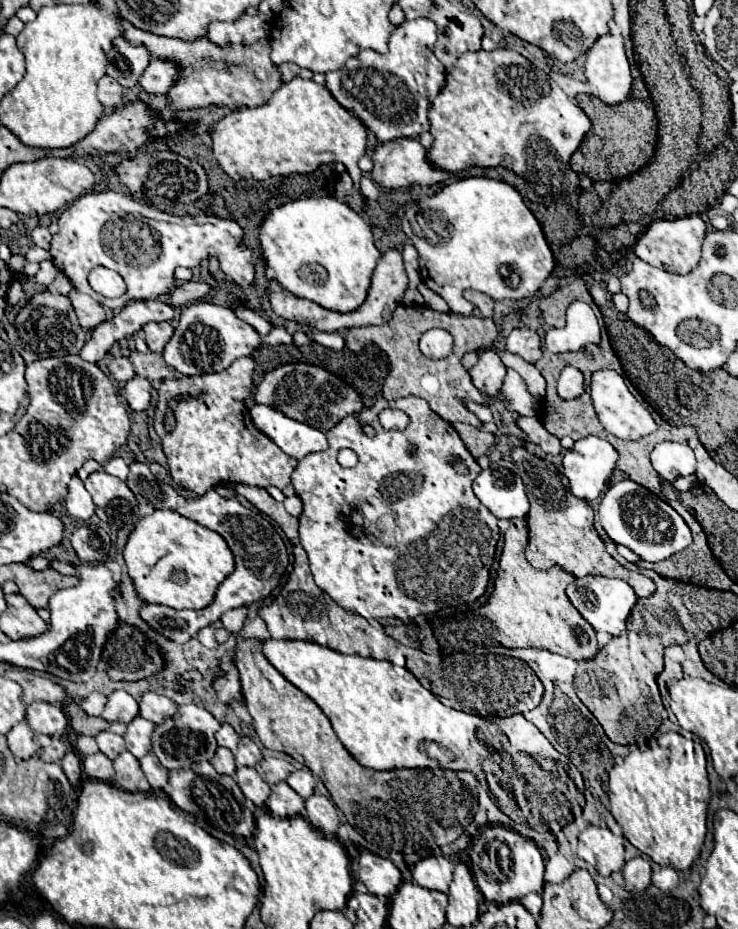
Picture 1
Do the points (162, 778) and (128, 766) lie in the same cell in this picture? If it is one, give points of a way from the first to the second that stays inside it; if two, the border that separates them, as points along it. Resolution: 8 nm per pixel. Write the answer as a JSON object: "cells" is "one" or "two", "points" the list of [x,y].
{"cells":"two","points":[[139,759],[142,770],[146,775],[146,780],[148,780],[148,782],[150,783],[152,790]]}

